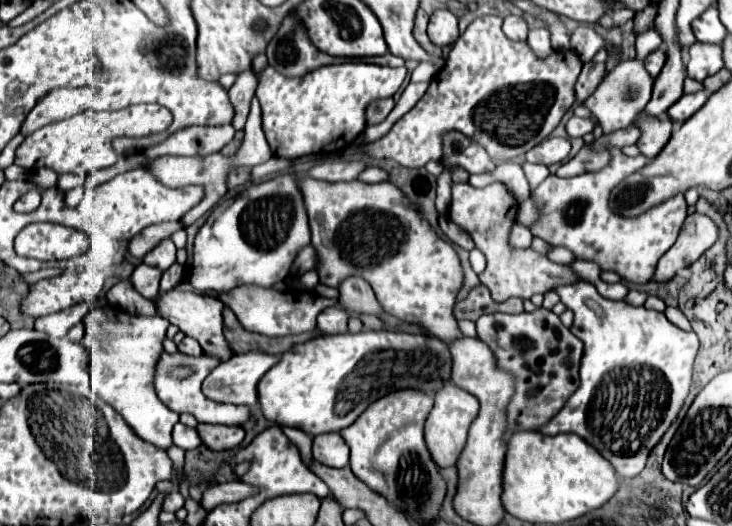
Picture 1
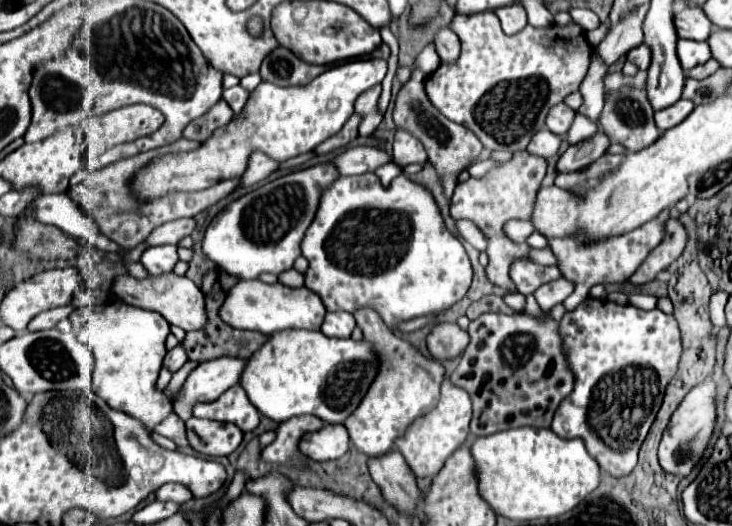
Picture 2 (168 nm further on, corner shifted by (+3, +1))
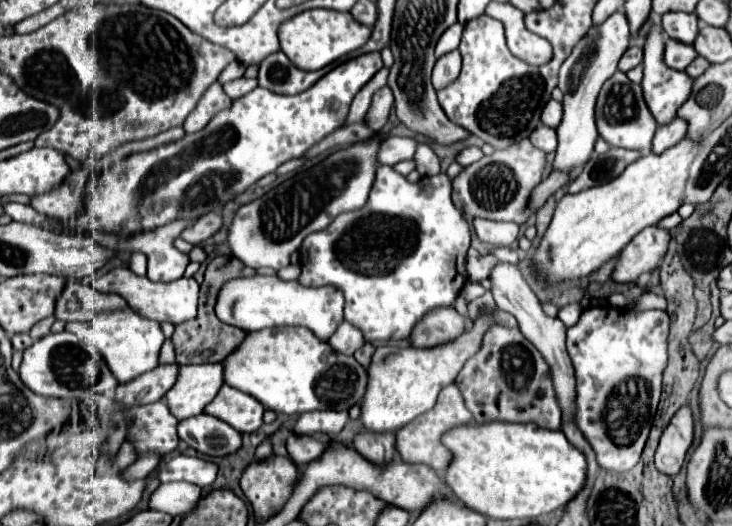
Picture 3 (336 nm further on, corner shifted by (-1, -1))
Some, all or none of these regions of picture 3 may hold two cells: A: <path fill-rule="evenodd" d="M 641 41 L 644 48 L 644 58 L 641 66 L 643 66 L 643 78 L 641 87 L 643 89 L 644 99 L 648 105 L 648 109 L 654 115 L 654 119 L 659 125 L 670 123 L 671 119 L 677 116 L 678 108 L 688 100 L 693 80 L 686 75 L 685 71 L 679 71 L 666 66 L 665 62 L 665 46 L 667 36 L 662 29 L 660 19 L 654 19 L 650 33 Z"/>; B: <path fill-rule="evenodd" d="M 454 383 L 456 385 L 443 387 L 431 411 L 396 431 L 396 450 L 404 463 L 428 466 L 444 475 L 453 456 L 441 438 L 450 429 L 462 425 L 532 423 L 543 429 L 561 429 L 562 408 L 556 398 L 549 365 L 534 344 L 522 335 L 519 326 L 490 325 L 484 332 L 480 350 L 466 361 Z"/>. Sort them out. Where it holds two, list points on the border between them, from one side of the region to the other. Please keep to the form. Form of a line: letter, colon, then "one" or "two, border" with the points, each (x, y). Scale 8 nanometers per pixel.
A: one
B: two, border (456, 384), (464, 403), (474, 422)

